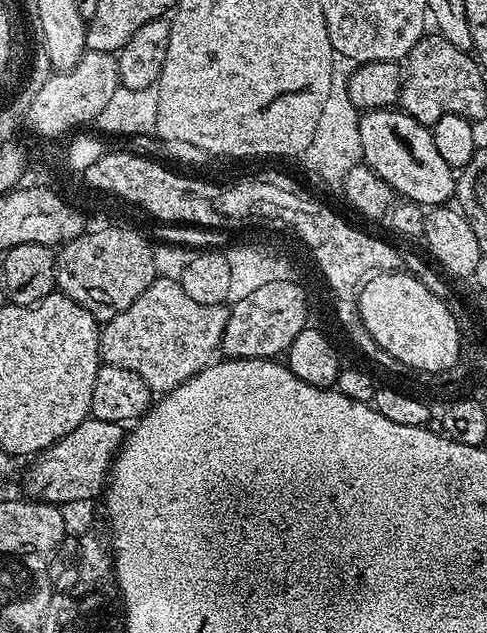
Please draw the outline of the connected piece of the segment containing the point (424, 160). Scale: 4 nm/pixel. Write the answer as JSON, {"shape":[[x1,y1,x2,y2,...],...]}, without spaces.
{"shape":[[380,109,366,110,358,127,364,166,370,167,402,200,432,209,454,198,457,190,454,168,439,157,432,130,426,124,400,109]]}

